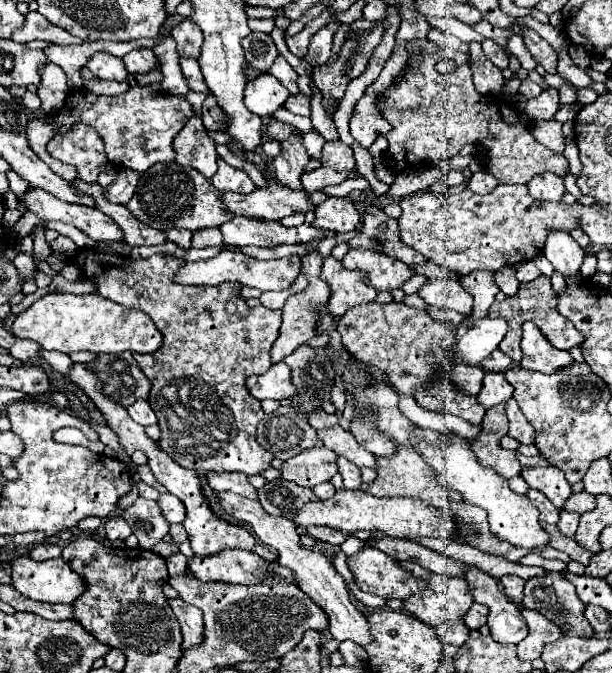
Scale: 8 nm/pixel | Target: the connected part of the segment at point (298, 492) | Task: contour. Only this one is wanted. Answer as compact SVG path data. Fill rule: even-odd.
M269 481L265 487L257 491L257 499L261 501L263 509L269 511L271 515L281 515L291 519L295 511L299 511L305 503L317 501L317 495L313 489L299 487L291 481Z

